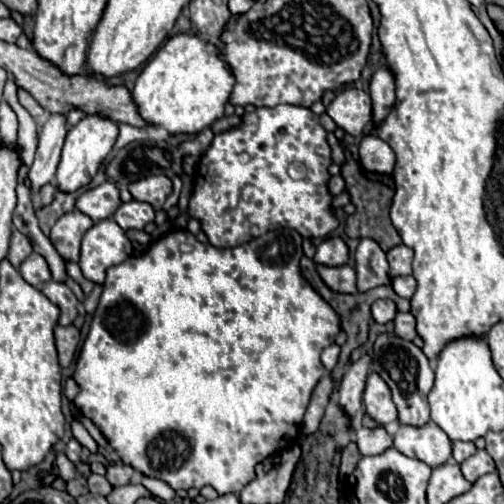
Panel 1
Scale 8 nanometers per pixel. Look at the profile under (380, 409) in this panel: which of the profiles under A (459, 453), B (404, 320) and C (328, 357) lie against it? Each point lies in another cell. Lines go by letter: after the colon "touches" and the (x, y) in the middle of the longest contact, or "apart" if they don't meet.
A: apart
B: apart
C: apart

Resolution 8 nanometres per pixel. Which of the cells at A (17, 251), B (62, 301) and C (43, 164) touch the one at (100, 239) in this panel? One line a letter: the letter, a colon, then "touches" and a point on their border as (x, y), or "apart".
A: apart
B: apart
C: apart

